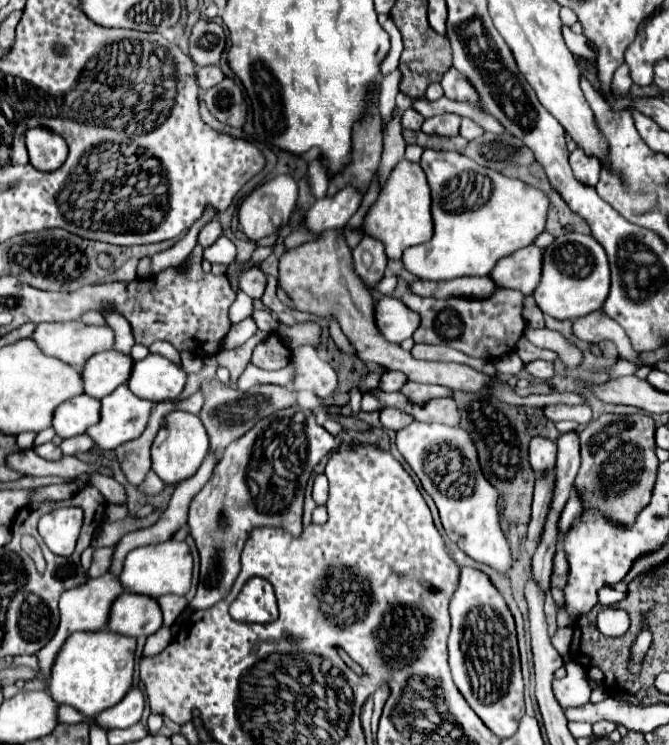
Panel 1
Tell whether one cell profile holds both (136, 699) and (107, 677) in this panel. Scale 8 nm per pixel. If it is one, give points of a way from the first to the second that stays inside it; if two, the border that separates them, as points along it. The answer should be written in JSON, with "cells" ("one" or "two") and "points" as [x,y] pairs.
{"cells":"two","points":[[95,718],[102,711],[120,703],[133,686]]}

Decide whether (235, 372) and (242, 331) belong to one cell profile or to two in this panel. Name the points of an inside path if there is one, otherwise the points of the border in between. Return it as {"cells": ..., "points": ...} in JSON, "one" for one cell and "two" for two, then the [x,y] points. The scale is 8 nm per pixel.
{"cells":"two","points":[[225,350],[232,350],[241,347],[257,331],[257,329]]}

